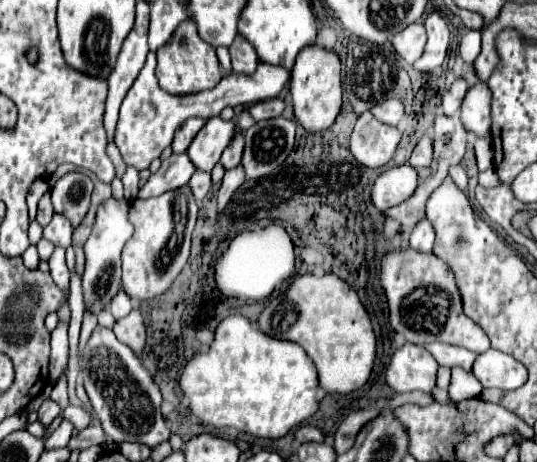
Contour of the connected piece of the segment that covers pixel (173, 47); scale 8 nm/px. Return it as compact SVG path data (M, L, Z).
M186 19L186 23L176 27L172 39L156 55L158 55L158 67L156 67L158 83L170 95L194 95L200 91L208 91L214 89L222 79L216 49L212 49L212 45L200 39L196 23L192 23L192 19Z

